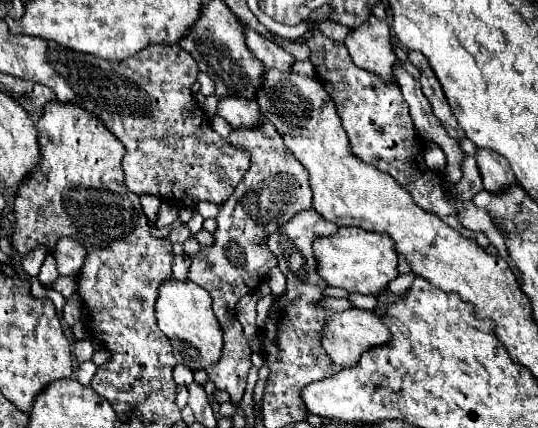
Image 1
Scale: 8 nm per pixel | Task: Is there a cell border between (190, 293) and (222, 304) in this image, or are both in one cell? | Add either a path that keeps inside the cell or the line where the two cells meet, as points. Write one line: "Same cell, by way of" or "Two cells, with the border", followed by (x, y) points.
Two cells, with the border (188, 279), (204, 288), (211, 295), (213, 312), (219, 319), (221, 328), (224, 330), (224, 351), (222, 351), (220, 359)

